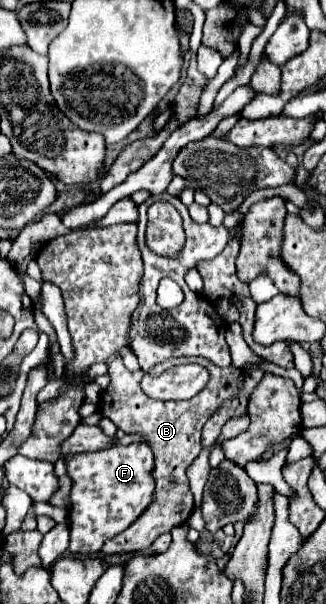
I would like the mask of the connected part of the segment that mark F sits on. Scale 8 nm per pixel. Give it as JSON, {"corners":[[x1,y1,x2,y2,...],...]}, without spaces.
{"corners":[[130,443,96,453,68,455,66,463,68,475,74,481,70,493,70,551,92,555,98,553,108,539,130,527,144,507,148,507,154,491,154,455,146,443]]}

